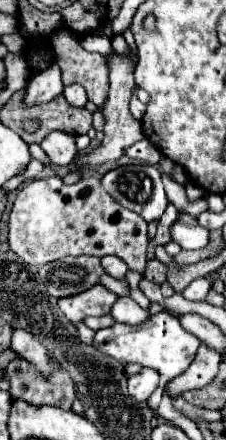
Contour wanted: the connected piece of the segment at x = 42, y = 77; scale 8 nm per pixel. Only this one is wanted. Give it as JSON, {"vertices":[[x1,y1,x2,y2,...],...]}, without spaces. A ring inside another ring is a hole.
{"vertices":[[56,64,50,68,38,72,26,88,26,104,38,104,38,102,50,102,56,96,60,96,64,90,62,80,60,80,60,70]]}

